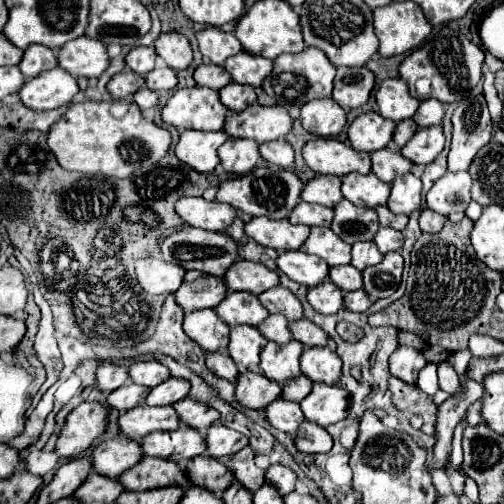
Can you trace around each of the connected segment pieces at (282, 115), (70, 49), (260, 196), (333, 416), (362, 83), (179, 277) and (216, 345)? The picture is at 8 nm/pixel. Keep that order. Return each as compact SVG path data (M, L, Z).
M253 104L243 112L227 110L225 134L233 138L249 138L257 144L283 138L293 126L291 116L281 106L259 106Z
M87 36L63 44L63 48L57 50L57 60L59 66L75 78L99 78L109 66L105 44Z
M269 166L269 168L255 168L245 176L237 176L221 182L217 200L237 210L243 210L249 216L267 216L279 220L279 218L287 218L289 212L297 206L301 190L303 190L303 182L293 172L277 170L277 166Z
M313 384L313 390L299 402L305 420L315 422L319 426L329 426L333 422L343 420L341 416L341 386Z
M367 66L361 68L339 68L335 76L333 100L345 110L363 106L373 90L375 76Z
M143 258L135 262L135 274L145 292L169 294L175 292L183 282L185 270L159 258Z
M213 310L185 314L183 330L205 352L223 352L229 344L229 326Z

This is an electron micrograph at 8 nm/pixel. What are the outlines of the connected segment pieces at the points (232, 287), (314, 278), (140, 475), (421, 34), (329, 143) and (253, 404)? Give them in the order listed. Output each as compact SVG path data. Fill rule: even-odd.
M237 260L231 268L227 268L223 282L229 292L245 290L251 294L265 292L279 284L279 274L265 268L263 264L249 262L249 260Z
M301 250L281 252L279 258L275 260L275 264L287 278L291 278L293 282L303 284L307 288L321 284L329 274L329 266L325 260L319 260L317 256L305 254Z
M143 456L139 464L123 472L123 476L117 478L125 490L153 490L163 486L187 486L187 474L179 464L173 464L171 460L163 458L147 458Z
M391 2L373 10L375 36L379 38L379 56L391 58L411 52L431 34L431 24L415 2Z
M315 138L307 142L303 148L303 160L315 174L333 174L343 178L351 172L371 172L367 152L357 152L347 142L335 138Z
M245 370L237 376L235 382L235 400L253 410L263 410L271 400L281 396L281 386L273 380L267 380L261 372Z

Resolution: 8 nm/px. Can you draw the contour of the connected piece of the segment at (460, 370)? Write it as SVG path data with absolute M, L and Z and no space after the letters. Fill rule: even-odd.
M465 348L463 352L449 354L449 358L447 358L447 362L449 362L449 364L455 368L455 372L457 372L459 376L463 376L463 374L465 374L469 360L471 360L471 350L469 350L469 348Z

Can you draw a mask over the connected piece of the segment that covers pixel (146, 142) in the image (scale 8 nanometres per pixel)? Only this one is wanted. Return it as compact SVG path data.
M109 100L109 102L83 102L69 104L67 112L51 126L47 146L65 170L83 174L101 174L107 178L127 178L143 162L161 160L171 144L171 134L147 122L135 102Z

